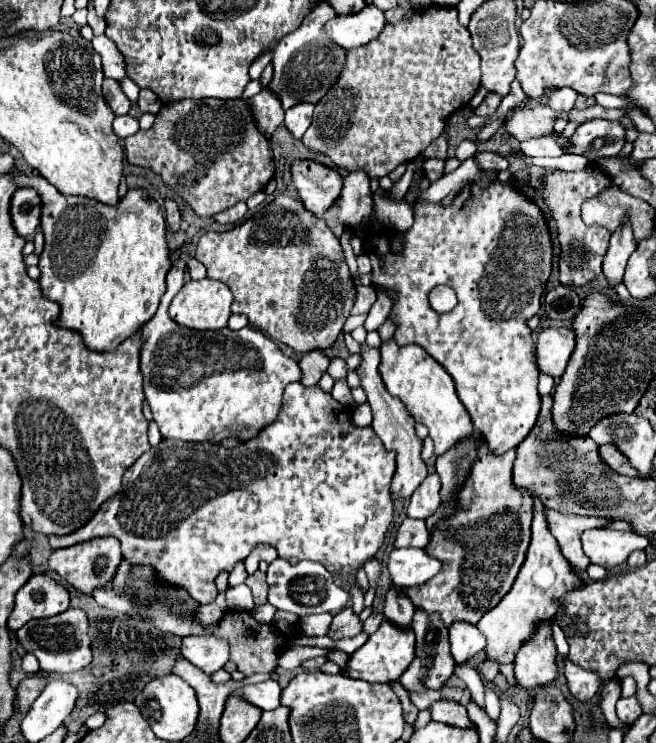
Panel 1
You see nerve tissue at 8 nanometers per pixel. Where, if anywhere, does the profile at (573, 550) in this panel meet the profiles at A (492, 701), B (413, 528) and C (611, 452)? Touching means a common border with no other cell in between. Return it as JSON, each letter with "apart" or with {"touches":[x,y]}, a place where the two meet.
{"A":"apart","B":"apart","C":"apart"}

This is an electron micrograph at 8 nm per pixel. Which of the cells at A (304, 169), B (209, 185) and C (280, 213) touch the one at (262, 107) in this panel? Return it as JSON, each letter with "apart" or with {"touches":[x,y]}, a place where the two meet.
{"A":"apart","B":{"touches":[255,120]},"C":"apart"}

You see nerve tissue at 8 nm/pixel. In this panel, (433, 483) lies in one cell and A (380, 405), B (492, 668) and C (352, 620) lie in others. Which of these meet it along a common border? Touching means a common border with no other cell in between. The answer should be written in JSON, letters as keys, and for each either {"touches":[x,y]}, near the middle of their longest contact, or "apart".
{"A":{"touches":[418,487]},"B":"apart","C":"apart"}

